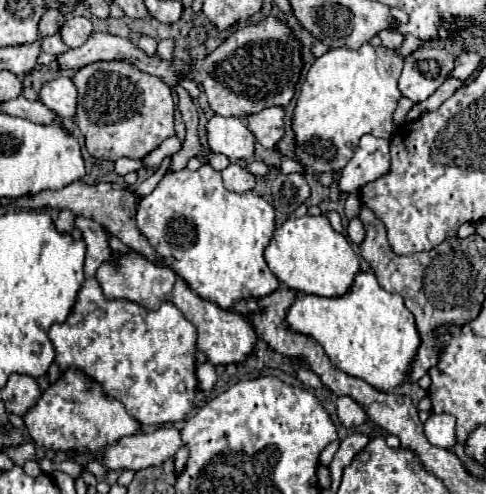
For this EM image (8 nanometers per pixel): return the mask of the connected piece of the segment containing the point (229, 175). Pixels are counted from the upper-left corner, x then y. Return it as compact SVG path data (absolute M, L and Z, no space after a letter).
M230 163L222 171L222 179L224 179L228 189L238 191L238 193L254 189L254 175L244 165L240 165L240 163Z

